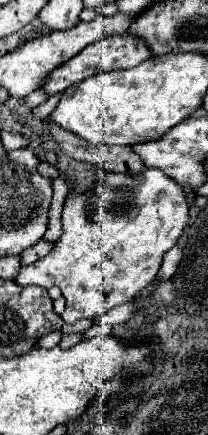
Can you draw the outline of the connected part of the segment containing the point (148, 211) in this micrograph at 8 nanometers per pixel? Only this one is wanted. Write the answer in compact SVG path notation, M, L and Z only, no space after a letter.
M145 166L139 174L99 170L99 178L101 182L93 190L83 194L71 192L67 196L63 210L63 234L55 242L55 248L35 264L21 268L17 276L17 284L21 286L35 284L41 288L61 288L63 298L67 300L67 308L61 318L67 324L75 324L83 318L95 320L119 304L129 304L143 288L153 282L161 268L163 254L177 244L189 222L189 202L185 192L159 168Z

